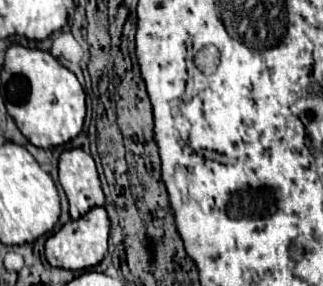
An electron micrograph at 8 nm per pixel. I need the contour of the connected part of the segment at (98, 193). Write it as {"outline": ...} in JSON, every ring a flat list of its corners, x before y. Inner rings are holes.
{"outline":[[67,149,59,157,59,183,69,199,71,219,105,203,95,161,83,149]]}

